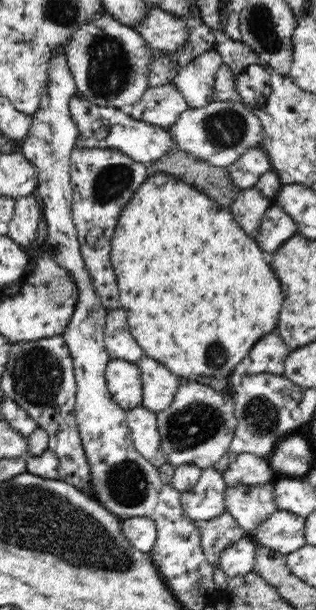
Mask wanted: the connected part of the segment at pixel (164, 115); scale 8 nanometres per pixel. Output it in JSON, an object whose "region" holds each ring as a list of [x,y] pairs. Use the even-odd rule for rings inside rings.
{"region":[[[169,82],[147,88],[141,99],[127,110],[128,114],[137,121],[169,129],[178,117],[188,110],[188,105],[177,86]]]}

